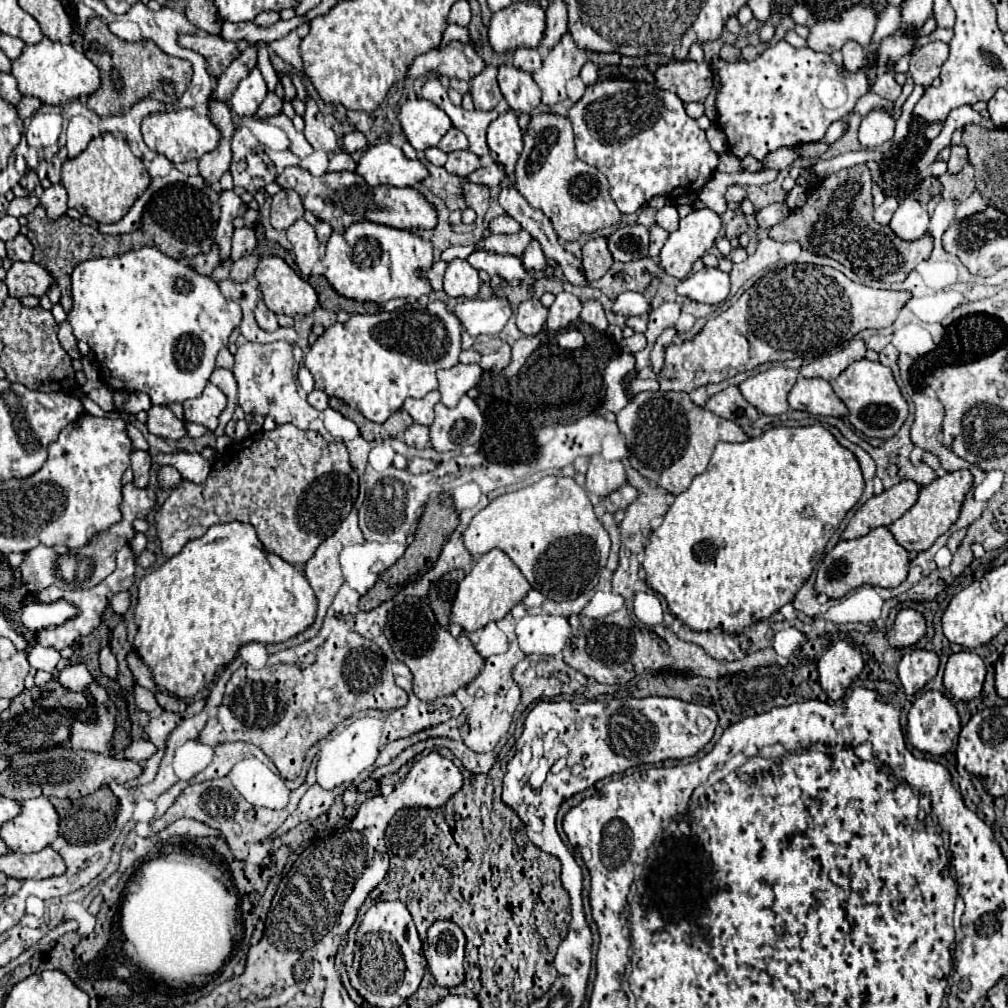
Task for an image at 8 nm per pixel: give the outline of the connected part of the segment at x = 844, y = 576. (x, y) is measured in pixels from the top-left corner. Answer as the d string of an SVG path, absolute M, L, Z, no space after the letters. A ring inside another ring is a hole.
M878 527L864 537L852 541L838 541L832 551L828 551L818 567L814 591L826 595L828 599L838 599L862 585L878 587L898 587L908 575L908 553L896 543L888 527Z

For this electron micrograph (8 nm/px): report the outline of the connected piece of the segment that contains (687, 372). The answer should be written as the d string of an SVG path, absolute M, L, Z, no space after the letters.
M788 265L780 271L772 271L766 277L758 279L748 291L744 291L742 297L728 311L708 319L702 331L696 333L696 337L686 339L680 345L672 343L666 349L664 367L658 373L660 391L690 393L696 387L702 387L708 383L720 383L724 379L730 379L738 373L750 371L770 361L786 361L786 359L804 357L804 355L806 355L806 361L812 361L824 355L826 351L848 343L854 335L858 335L864 329L890 327L910 297L912 293L908 291L882 291L882 289L872 289L872 287L854 283L832 267Z

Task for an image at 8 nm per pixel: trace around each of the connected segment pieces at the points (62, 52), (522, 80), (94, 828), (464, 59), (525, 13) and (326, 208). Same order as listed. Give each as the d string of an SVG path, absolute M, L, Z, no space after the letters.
M44 37L36 45L26 45L22 55L12 61L12 75L18 81L18 91L22 95L38 97L48 105L62 105L70 99L78 99L82 95L92 95L100 87L100 73L96 65L86 59L84 53L76 51L72 45L56 43Z
M502 65L498 68L497 79L502 95L514 111L530 113L540 103L542 91L530 73L524 73L514 66Z
M100 787L98 791L80 799L50 799L60 813L60 837L68 843L84 845L104 839L116 821L118 799L112 799L110 787Z
M450 41L446 47L436 47L424 55L418 55L414 63L408 67L406 75L416 79L416 77L424 77L426 73L434 71L438 75L448 75L448 77L470 81L484 67L486 67L484 59L474 51L472 45Z
M520 1L492 15L488 39L494 51L504 53L518 47L538 47L544 31L546 11L530 1Z
M286 167L276 183L282 189L294 189L308 211L312 211L320 221L332 225L334 231L344 231L354 221L374 221L398 229L418 229L418 227L434 227L436 225L436 211L434 207L414 189L404 187L366 187L366 181L352 171L342 173L324 173L322 177L312 177L302 167Z

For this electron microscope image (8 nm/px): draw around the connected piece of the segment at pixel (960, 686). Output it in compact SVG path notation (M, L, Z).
M972 651L954 653L944 671L944 687L958 701L970 701L980 695L987 674L982 659Z

